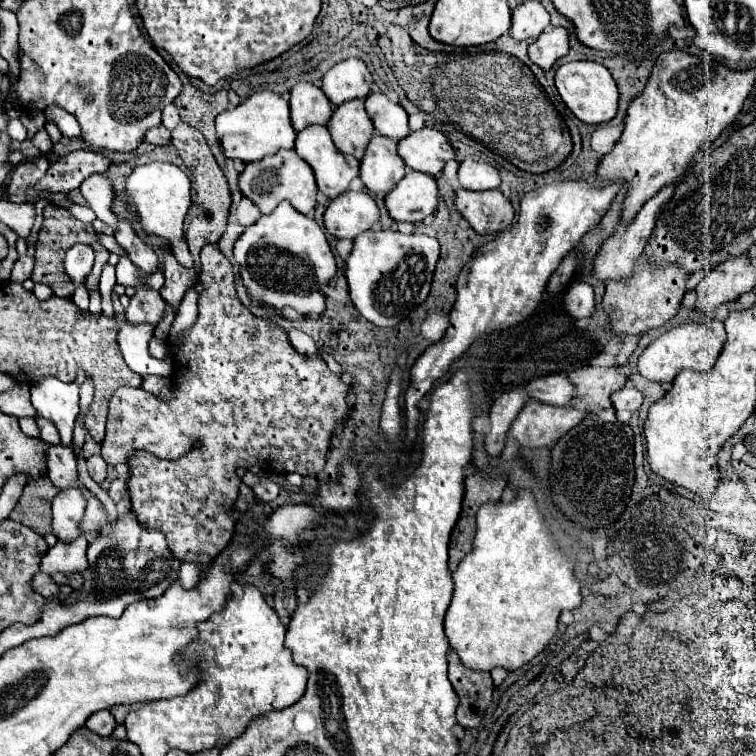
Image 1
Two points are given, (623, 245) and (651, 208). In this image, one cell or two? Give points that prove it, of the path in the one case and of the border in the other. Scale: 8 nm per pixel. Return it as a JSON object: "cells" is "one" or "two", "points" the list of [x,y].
{"cells":"one","points":[[636,229]]}

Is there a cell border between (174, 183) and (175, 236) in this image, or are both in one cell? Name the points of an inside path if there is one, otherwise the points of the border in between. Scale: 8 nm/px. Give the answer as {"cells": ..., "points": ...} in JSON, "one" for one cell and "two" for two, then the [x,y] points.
{"cells":"one","points":[[164,207]]}

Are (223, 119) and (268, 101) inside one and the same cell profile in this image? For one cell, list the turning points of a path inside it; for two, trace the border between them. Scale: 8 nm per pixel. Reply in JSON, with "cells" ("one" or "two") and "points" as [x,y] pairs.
{"cells":"one","points":[[251,104]]}

